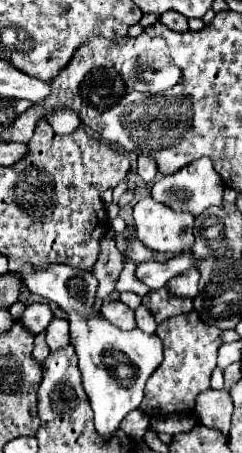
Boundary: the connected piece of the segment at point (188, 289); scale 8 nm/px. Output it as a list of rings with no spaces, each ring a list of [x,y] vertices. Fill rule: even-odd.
[[[192,267],[186,273],[180,273],[172,281],[168,281],[168,289],[170,289],[170,293],[174,293],[178,297],[182,297],[182,295],[196,297],[198,295],[198,279],[200,279],[200,273],[196,267]]]

